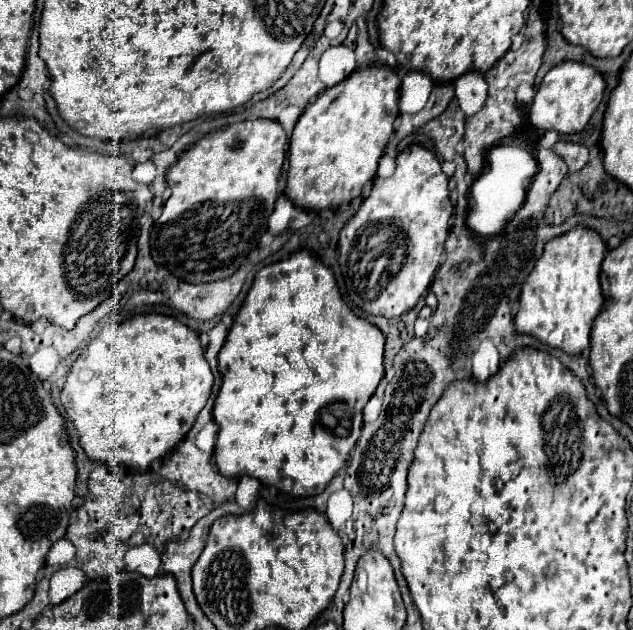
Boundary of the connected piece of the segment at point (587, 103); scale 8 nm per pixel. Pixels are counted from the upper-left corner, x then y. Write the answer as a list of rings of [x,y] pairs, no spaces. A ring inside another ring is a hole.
[[[562,61],[546,73],[530,105],[530,123],[544,131],[554,129],[558,133],[578,133],[588,125],[592,113],[598,109],[604,89],[606,81],[602,73],[598,73],[592,65],[578,61]]]

